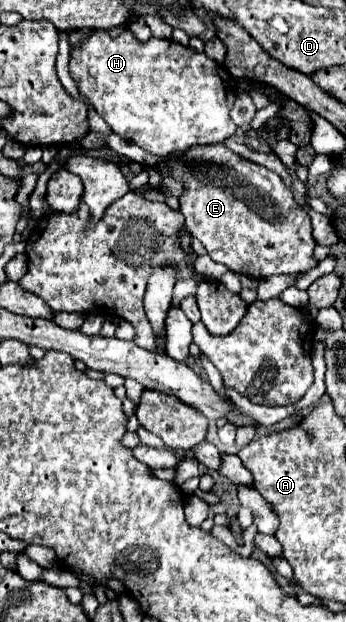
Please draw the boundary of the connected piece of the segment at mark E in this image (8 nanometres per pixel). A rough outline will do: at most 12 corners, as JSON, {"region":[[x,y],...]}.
{"region":[[223,144],[161,162],[185,226],[255,280],[319,264],[309,214]]}

